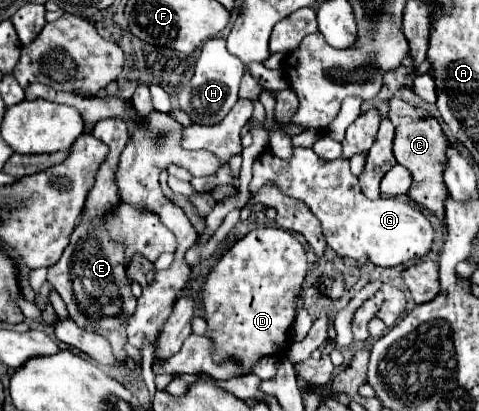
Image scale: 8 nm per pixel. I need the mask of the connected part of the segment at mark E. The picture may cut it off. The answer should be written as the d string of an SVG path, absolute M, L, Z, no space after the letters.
M106 118L94 126L94 136L110 148L110 154L96 174L96 184L88 194L80 226L74 230L70 244L64 250L62 258L48 270L48 282L62 296L70 312L70 318L80 328L92 330L104 336L112 346L114 356L122 364L126 360L126 350L124 350L126 322L134 314L136 298L130 292L130 280L126 276L124 248L110 240L104 228L104 218L106 218L106 212L110 212L118 204L118 186L114 182L114 174L118 168L118 158L128 144L126 120L128 118Z

